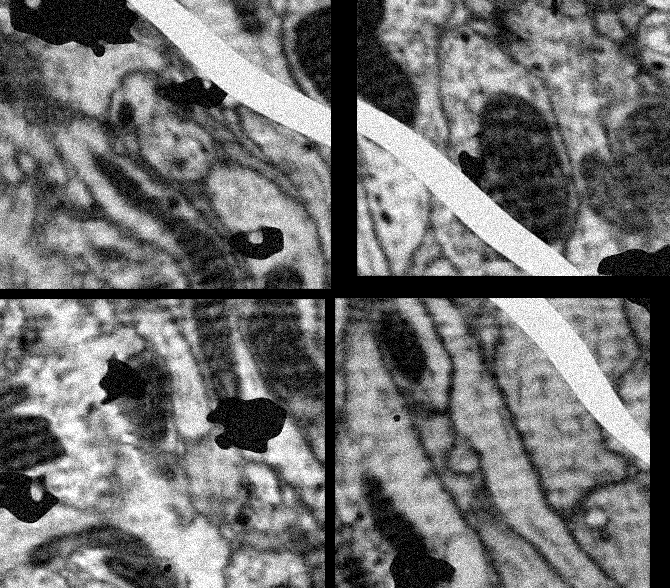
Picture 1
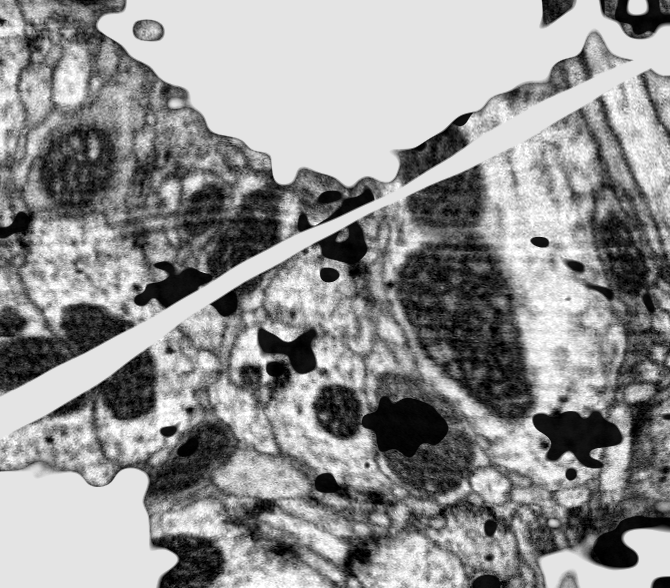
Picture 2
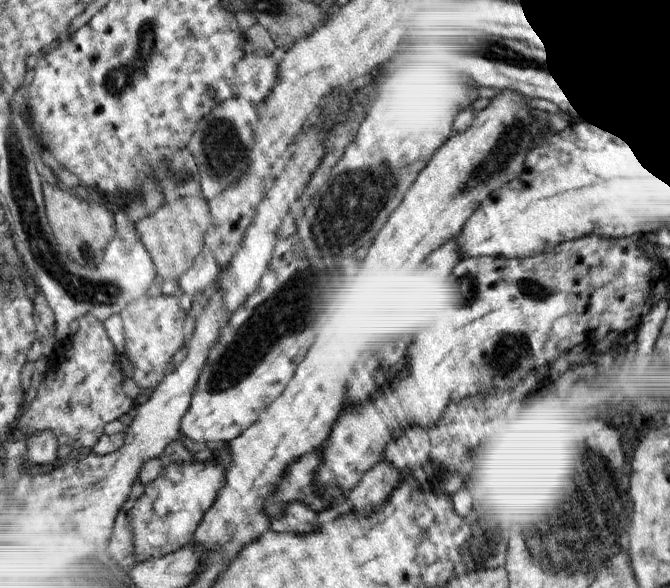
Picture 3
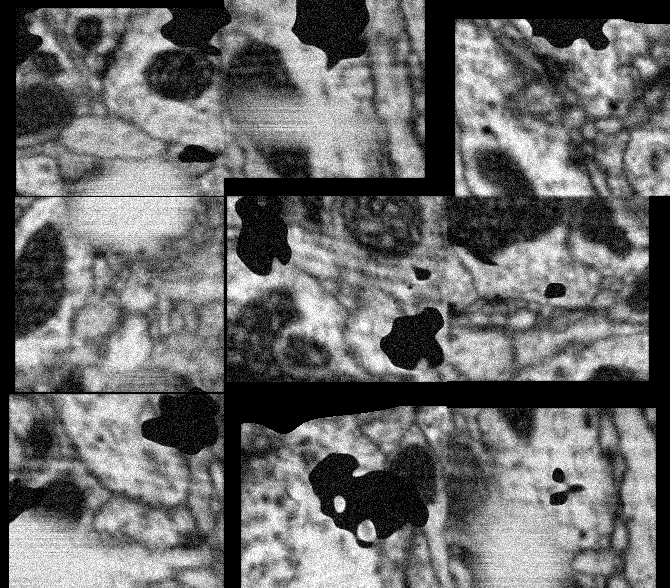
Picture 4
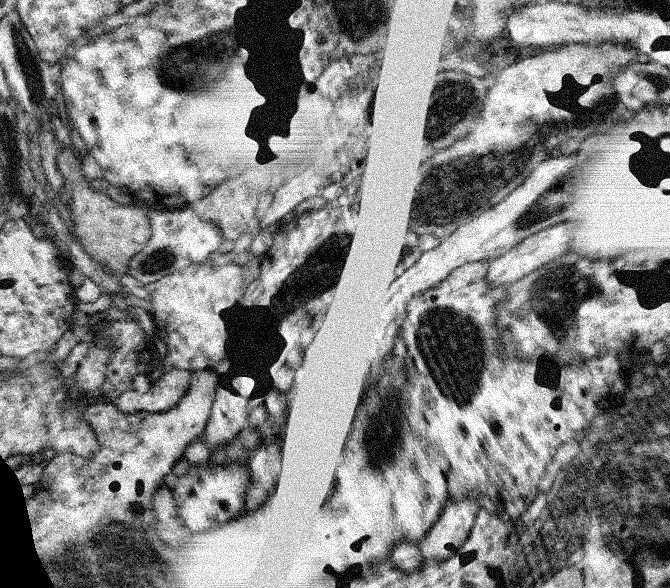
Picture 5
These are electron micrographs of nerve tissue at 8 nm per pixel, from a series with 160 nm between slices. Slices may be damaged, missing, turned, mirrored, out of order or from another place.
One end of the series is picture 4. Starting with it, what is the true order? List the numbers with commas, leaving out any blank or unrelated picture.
4, 2, 5, 3, 1

